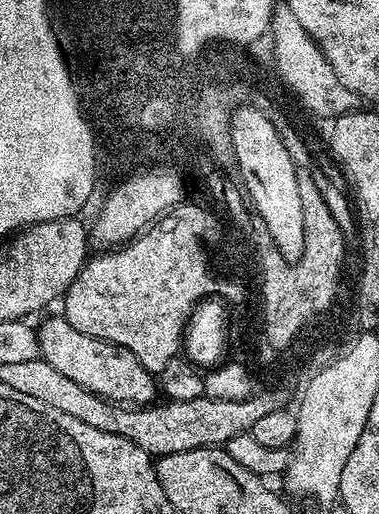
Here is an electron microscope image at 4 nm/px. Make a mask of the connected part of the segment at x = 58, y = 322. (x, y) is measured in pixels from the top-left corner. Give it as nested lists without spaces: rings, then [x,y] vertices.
[[[56,315],[38,325],[38,336],[40,356],[44,361],[61,375],[67,375],[69,379],[74,379],[74,383],[86,387],[86,391],[94,391],[94,395],[104,397],[107,401],[119,401],[121,405],[133,407],[151,405],[157,400],[157,378],[148,373],[146,367],[138,363],[136,356],[126,351],[126,347],[82,335],[82,331],[74,331],[74,327],[70,327],[62,315]]]

